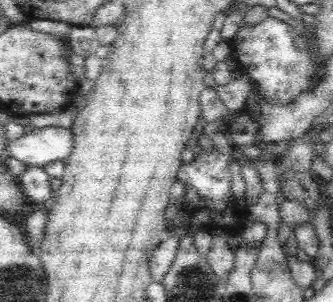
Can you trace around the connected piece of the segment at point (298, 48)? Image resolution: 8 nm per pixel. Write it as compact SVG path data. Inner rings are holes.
M271 17L255 26L243 21L239 32L229 41L230 56L238 62L240 70L247 70L254 86L271 103L289 104L313 89L317 74L315 53L304 33L289 24Z

